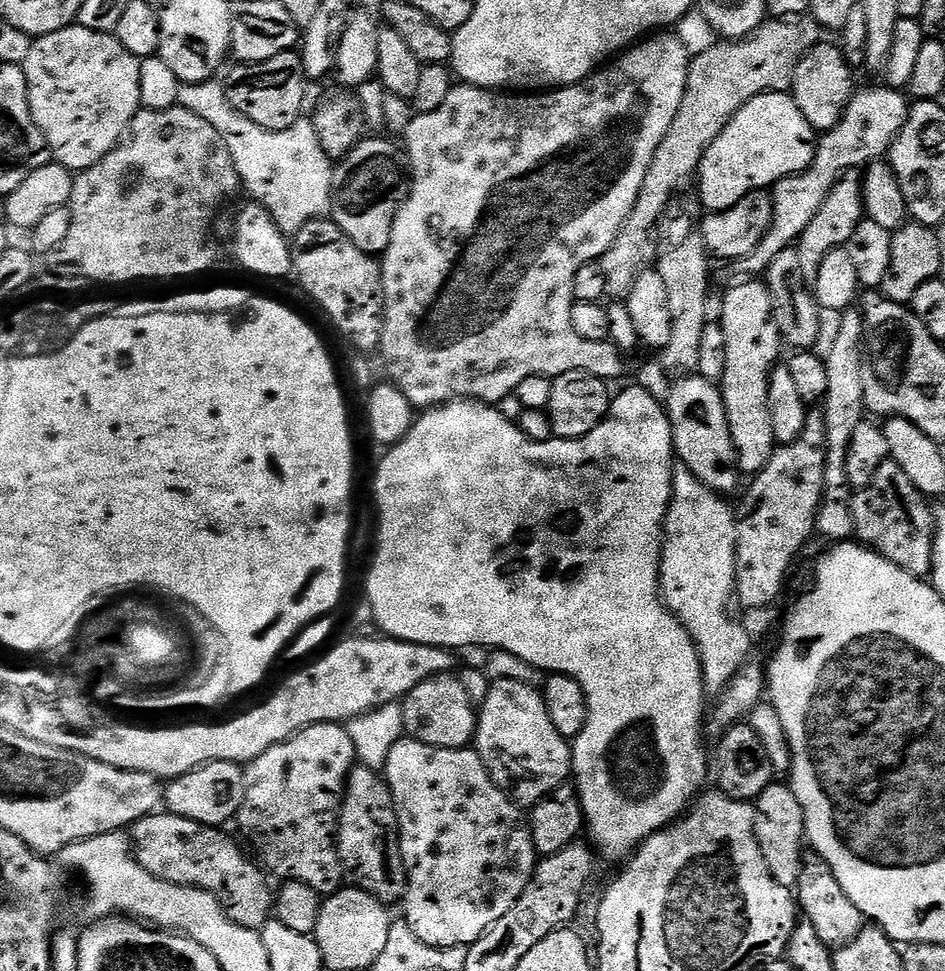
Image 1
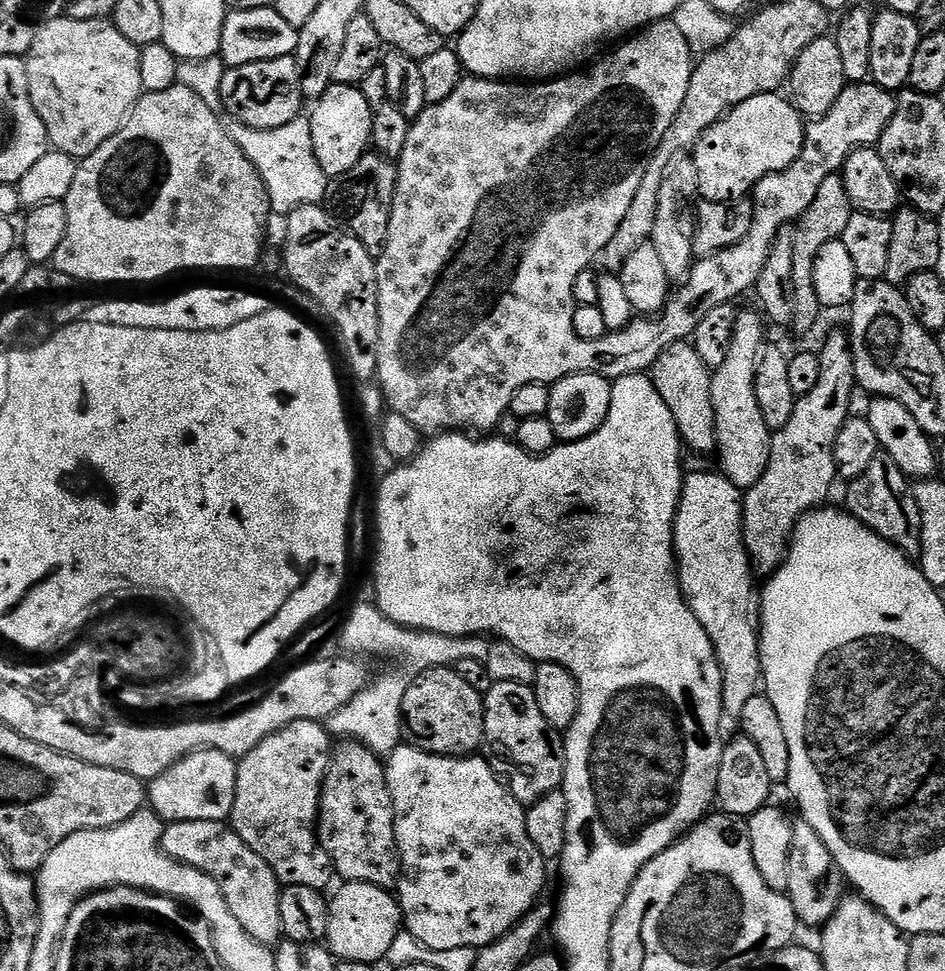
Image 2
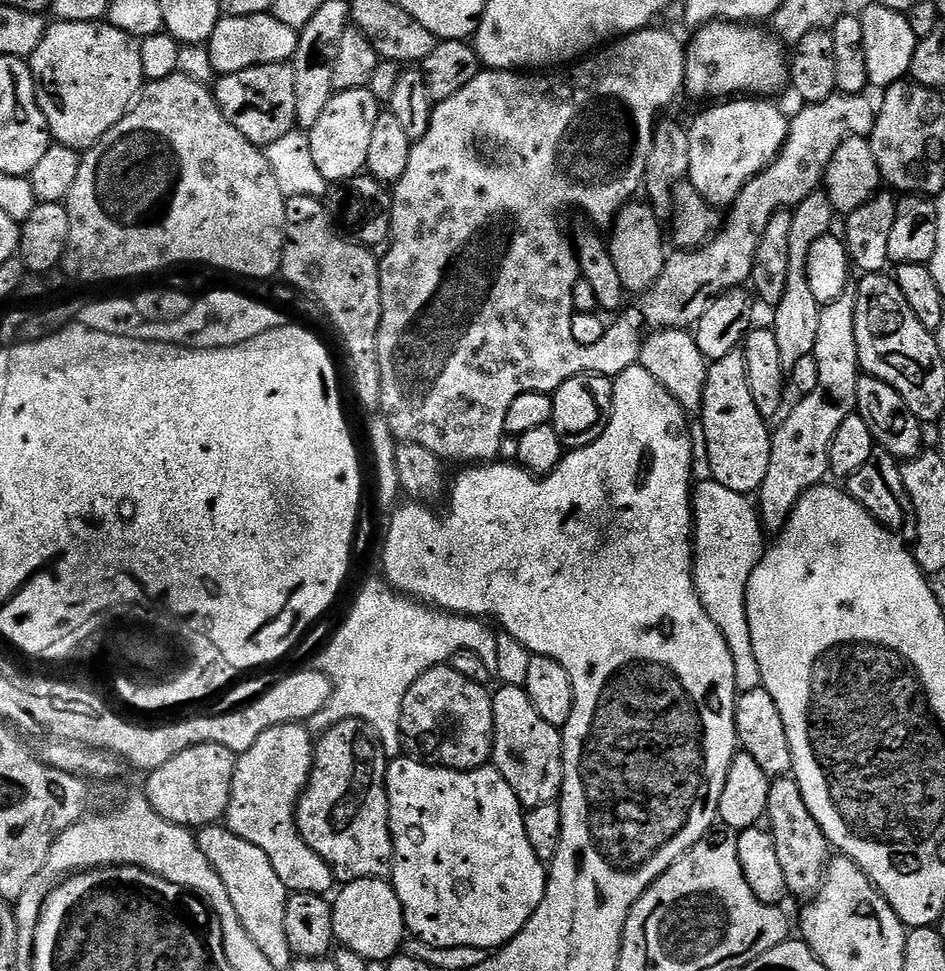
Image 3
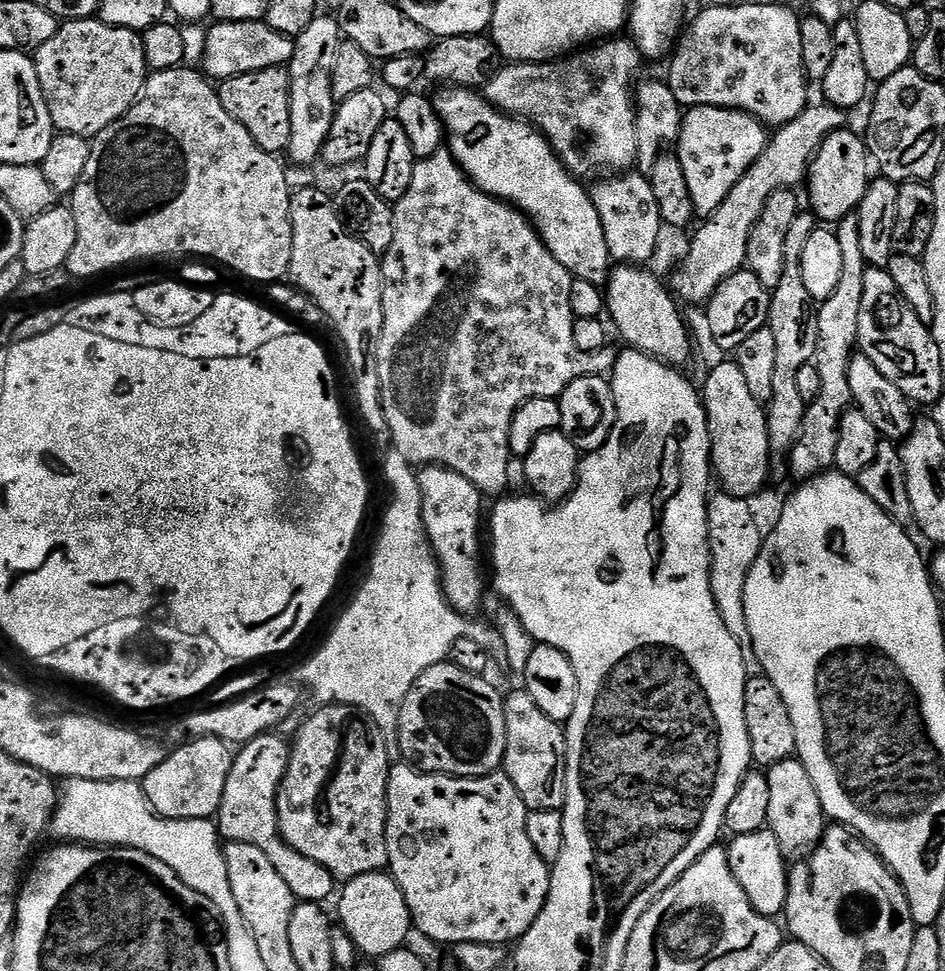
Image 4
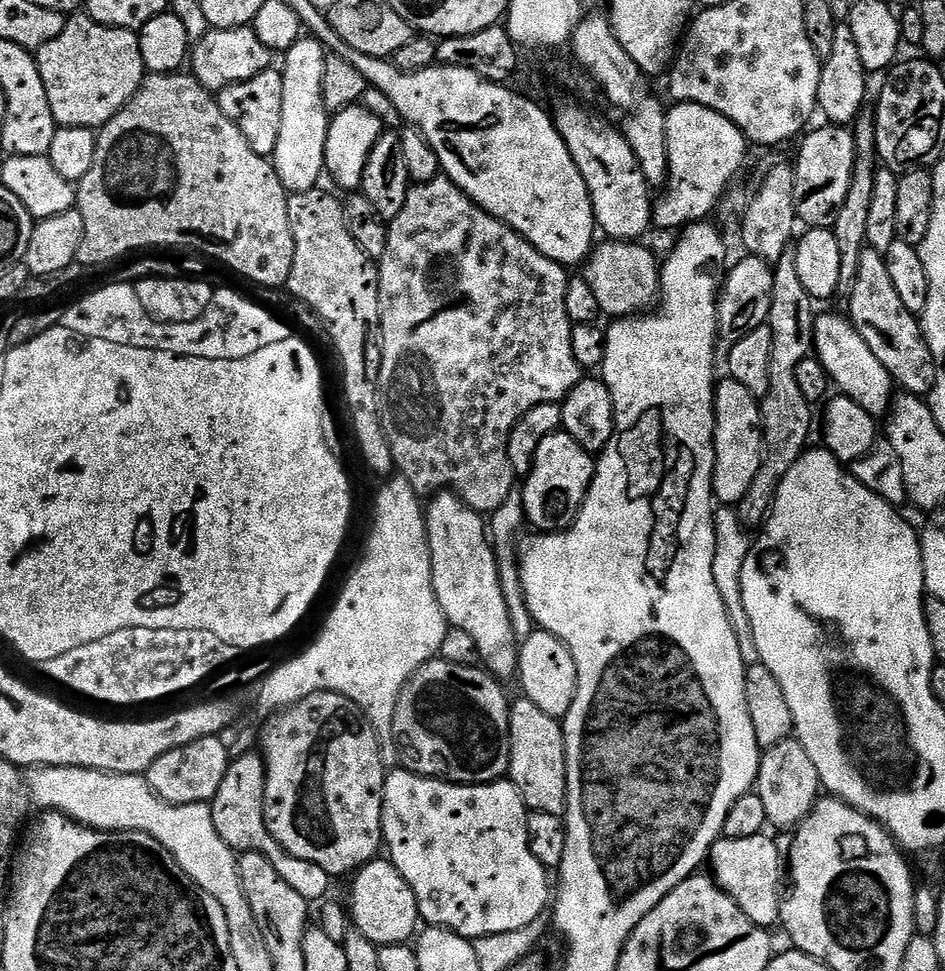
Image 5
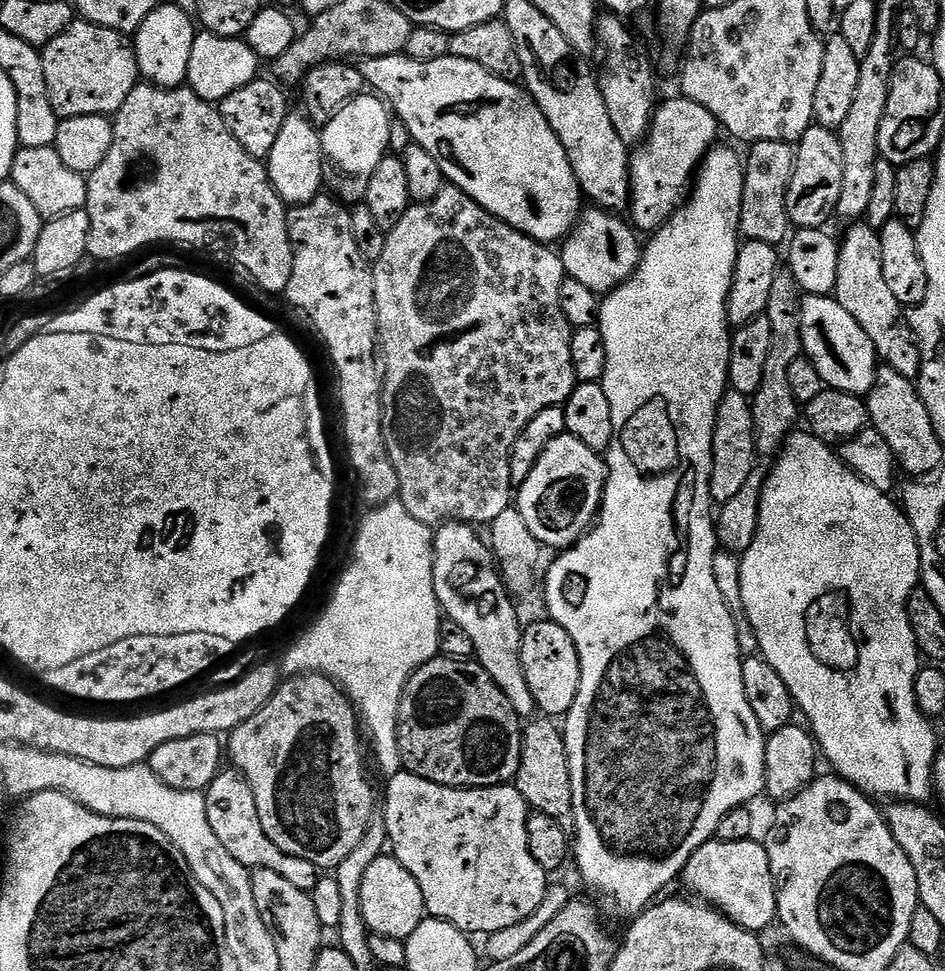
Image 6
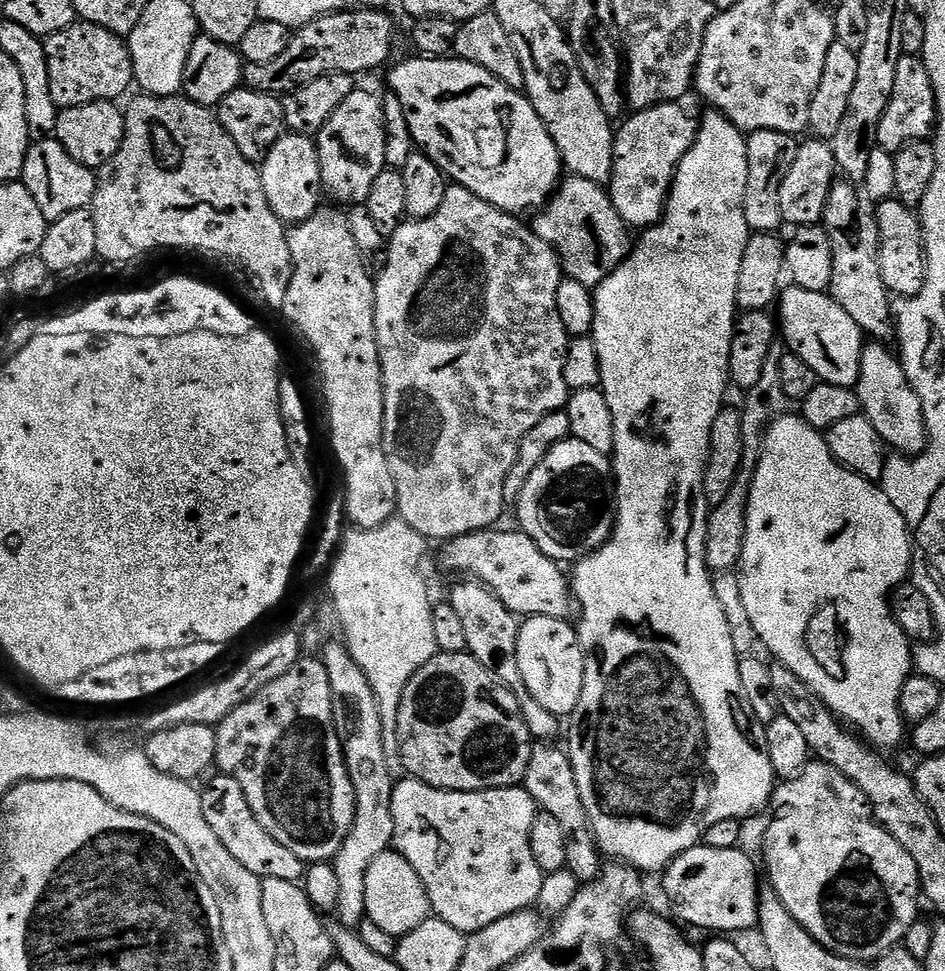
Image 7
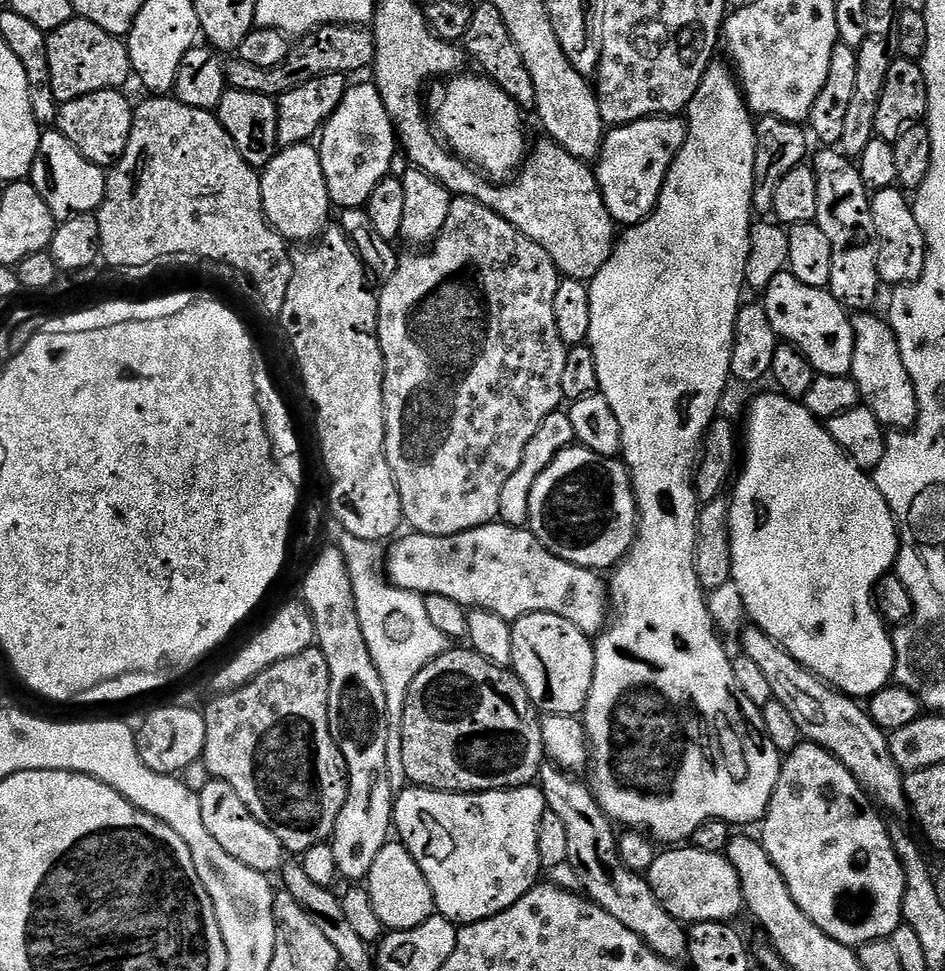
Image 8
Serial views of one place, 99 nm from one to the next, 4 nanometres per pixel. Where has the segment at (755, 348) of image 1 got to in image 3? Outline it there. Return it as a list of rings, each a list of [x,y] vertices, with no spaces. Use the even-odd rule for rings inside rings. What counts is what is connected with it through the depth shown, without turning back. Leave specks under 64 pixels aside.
[[[743,351],[731,352],[726,354],[726,358],[718,358],[709,363],[704,407],[700,409],[698,419],[704,423],[704,448],[708,451],[711,479],[735,492],[759,493],[762,482],[766,478],[766,470],[770,466],[772,432],[769,421],[764,420],[762,414],[758,414],[758,409],[754,406],[754,397],[750,395],[750,382],[746,382],[746,362]]]

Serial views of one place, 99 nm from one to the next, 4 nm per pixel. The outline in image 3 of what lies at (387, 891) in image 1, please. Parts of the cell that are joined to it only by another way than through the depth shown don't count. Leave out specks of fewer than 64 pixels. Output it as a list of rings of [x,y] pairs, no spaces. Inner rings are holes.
[[[343,720],[335,724],[333,728],[327,728],[324,732],[319,733],[318,739],[315,741],[316,752],[312,756],[312,773],[308,776],[308,785],[304,788],[300,800],[296,803],[296,825],[302,834],[302,838],[306,842],[306,846],[310,846],[310,850],[314,850],[314,854],[321,856],[328,863],[337,877],[340,878],[388,878],[392,875],[392,859],[396,857],[394,854],[394,846],[392,845],[392,835],[390,834],[390,822],[388,821],[388,787],[386,786],[386,774],[388,773],[388,765],[390,757],[384,752],[382,742],[378,738],[378,734],[374,730],[374,726],[370,726],[364,720]]]

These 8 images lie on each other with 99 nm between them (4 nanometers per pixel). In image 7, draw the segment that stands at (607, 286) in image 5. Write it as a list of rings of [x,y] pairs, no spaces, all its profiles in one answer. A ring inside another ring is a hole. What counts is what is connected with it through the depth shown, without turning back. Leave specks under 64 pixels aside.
[[[565,175],[561,179],[558,190],[552,193],[552,199],[535,213],[530,227],[536,237],[546,242],[560,257],[560,267],[563,275],[574,282],[582,282],[582,286],[596,289],[616,267],[627,258],[630,251],[630,229],[624,219],[614,210],[614,202],[606,191],[605,185],[590,182],[590,178]]]

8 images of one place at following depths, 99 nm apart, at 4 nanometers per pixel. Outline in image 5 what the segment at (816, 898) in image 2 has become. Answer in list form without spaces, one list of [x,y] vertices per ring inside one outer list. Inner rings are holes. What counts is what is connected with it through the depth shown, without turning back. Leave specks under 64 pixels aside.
[[[789,738],[778,742],[778,746],[763,749],[760,758],[760,769],[756,775],[754,791],[762,798],[762,806],[766,809],[766,818],[771,827],[795,829],[810,814],[816,801],[821,799],[822,785],[818,770],[814,770],[814,762],[810,754],[806,754],[806,746],[802,746],[799,740]]]

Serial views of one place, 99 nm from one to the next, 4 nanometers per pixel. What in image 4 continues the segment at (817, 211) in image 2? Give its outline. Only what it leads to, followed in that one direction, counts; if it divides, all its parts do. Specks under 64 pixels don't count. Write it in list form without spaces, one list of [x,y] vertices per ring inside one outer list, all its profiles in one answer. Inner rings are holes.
[[[801,210],[796,213],[790,231],[786,233],[786,250],[782,266],[782,282],[771,289],[767,327],[774,330],[774,339],[778,346],[776,365],[774,366],[774,394],[766,406],[768,418],[768,441],[773,457],[787,457],[796,445],[798,434],[802,430],[802,418],[806,401],[798,391],[798,370],[813,363],[816,359],[816,314],[810,290],[802,282],[802,249],[810,234],[818,227],[818,221],[811,211]]]

